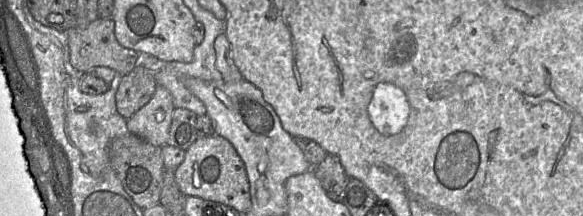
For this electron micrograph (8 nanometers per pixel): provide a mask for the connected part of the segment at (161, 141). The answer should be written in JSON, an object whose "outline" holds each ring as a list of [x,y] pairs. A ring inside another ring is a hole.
{"outline":[[[158,85],[152,99],[127,119],[127,128],[154,146],[167,145],[174,109],[171,93]]]}

